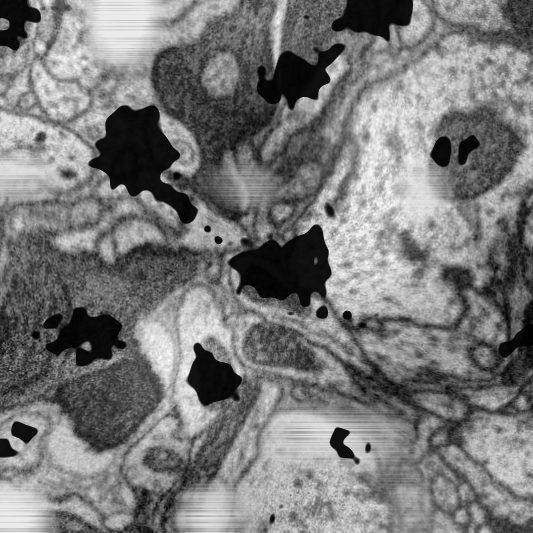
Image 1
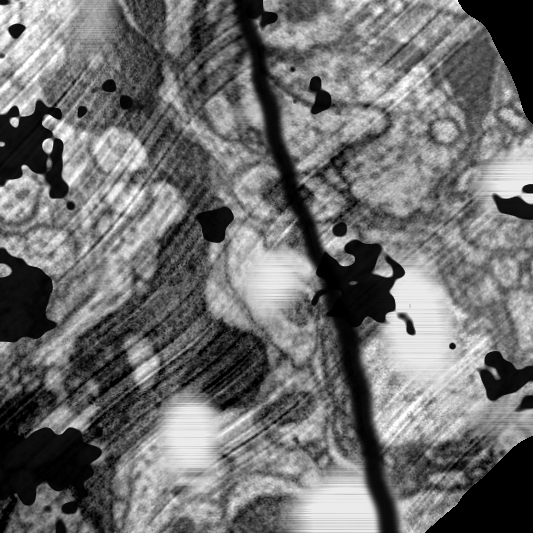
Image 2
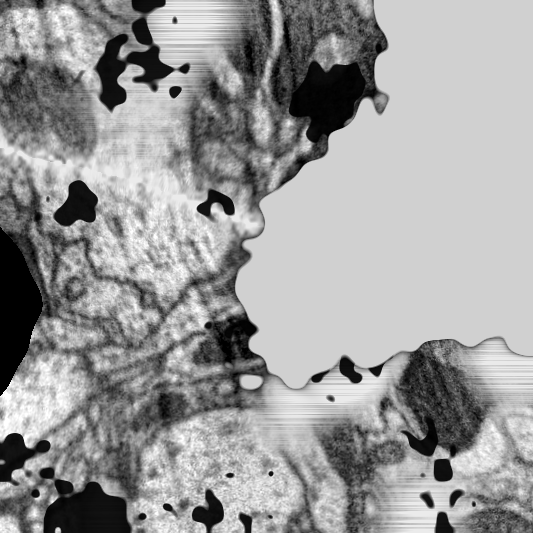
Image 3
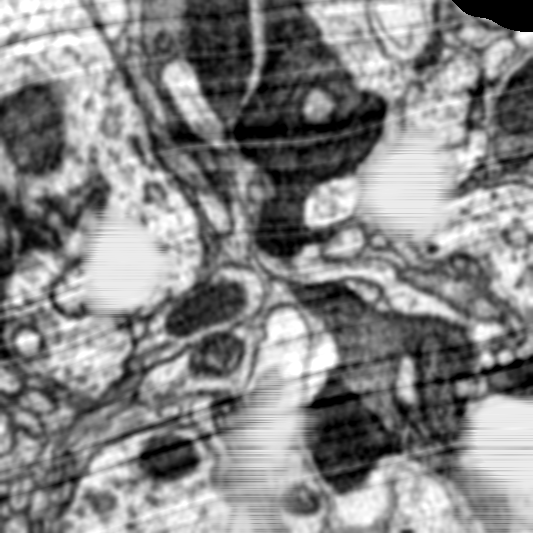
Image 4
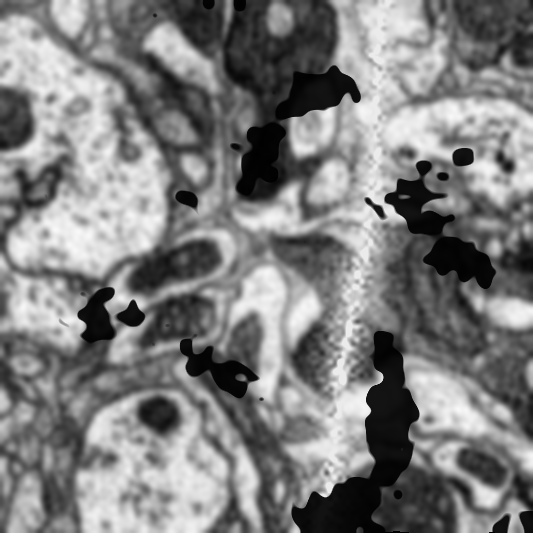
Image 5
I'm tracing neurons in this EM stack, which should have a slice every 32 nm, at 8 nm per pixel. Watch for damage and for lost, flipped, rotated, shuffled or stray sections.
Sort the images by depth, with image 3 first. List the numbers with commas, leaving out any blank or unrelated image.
3, 1, 5, 4, 2

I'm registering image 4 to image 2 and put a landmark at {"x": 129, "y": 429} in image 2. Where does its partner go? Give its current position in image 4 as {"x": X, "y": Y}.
{"x": 439, "y": 454}

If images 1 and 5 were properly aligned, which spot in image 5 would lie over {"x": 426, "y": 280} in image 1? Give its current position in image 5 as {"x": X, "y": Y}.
{"x": 28, "y": 220}

